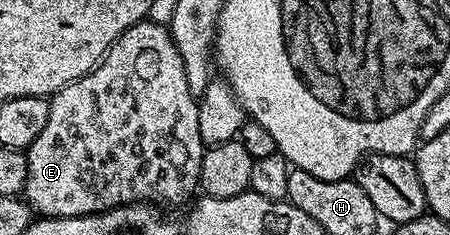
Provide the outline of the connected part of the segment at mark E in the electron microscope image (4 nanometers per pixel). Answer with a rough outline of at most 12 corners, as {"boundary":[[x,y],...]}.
{"boundary":[[163,23],[49,99],[43,218],[189,203],[198,98]]}

